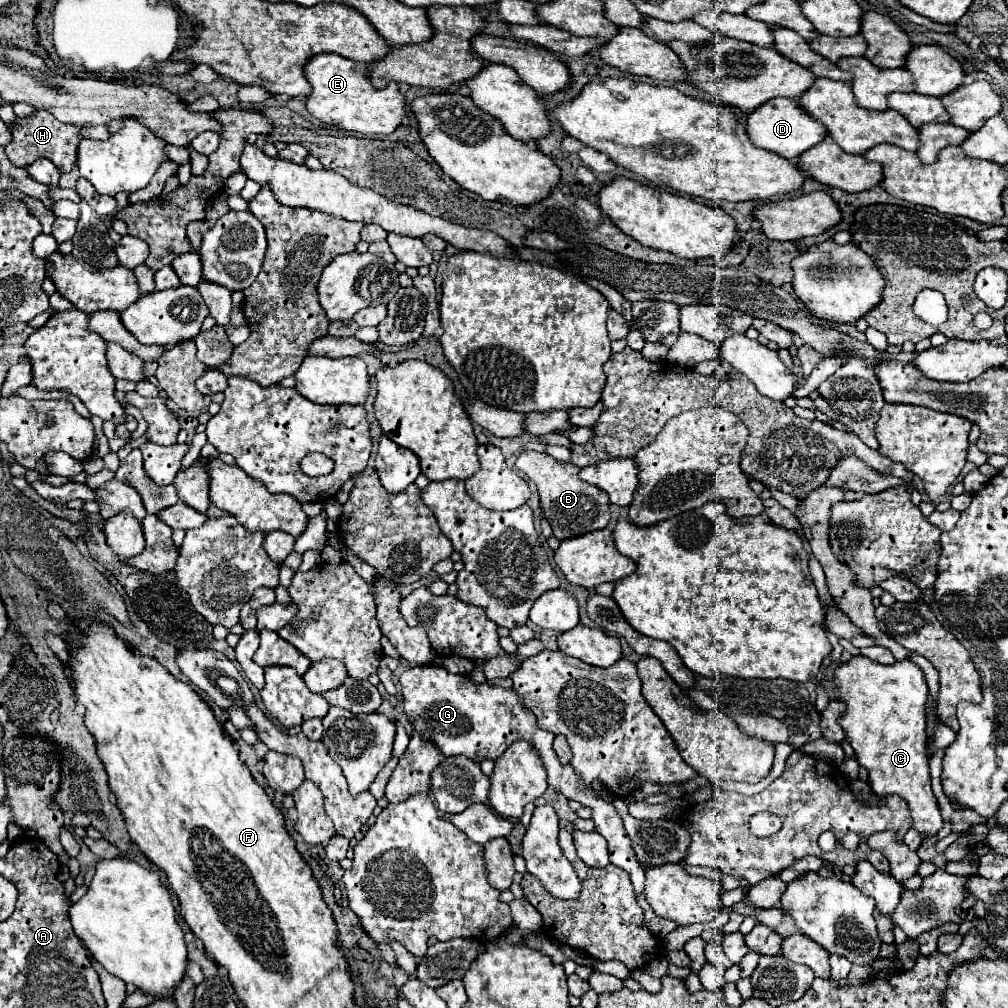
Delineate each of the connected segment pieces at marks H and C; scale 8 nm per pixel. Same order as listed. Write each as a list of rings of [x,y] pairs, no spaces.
[[[35,110],[33,114],[29,114],[25,118],[17,118],[15,124],[9,126],[13,140],[5,146],[5,154],[11,160],[11,164],[19,166],[19,168],[31,166],[37,158],[49,158],[59,172],[71,172],[77,162],[79,142],[83,140],[81,128],[83,126],[61,124],[53,114],[49,114],[45,110]]]
[[[855,656],[847,664],[841,664],[833,670],[831,680],[835,682],[833,698],[845,704],[845,712],[839,718],[839,724],[845,732],[845,740],[855,750],[857,762],[869,772],[869,784],[877,796],[901,796],[913,816],[913,828],[919,834],[935,836],[943,828],[941,810],[937,798],[931,790],[929,764],[927,764],[927,732],[925,732],[925,702],[927,702],[927,682],[923,670],[911,660],[897,660],[893,664],[877,664],[865,656]]]

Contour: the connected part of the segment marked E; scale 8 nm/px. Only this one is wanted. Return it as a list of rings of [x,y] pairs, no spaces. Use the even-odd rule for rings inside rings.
[[[319,54],[305,66],[305,76],[313,86],[313,92],[307,96],[307,110],[325,124],[359,134],[391,134],[407,116],[401,86],[391,82],[385,90],[373,88],[369,84],[369,66],[365,62],[353,62],[339,54]]]

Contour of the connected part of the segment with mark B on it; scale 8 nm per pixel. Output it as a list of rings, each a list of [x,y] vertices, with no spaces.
[[[521,452],[515,468],[527,474],[541,496],[541,510],[553,528],[553,536],[567,540],[587,532],[603,530],[609,522],[609,498],[597,486],[591,486],[579,478],[579,468],[571,462],[557,462],[545,452]]]

